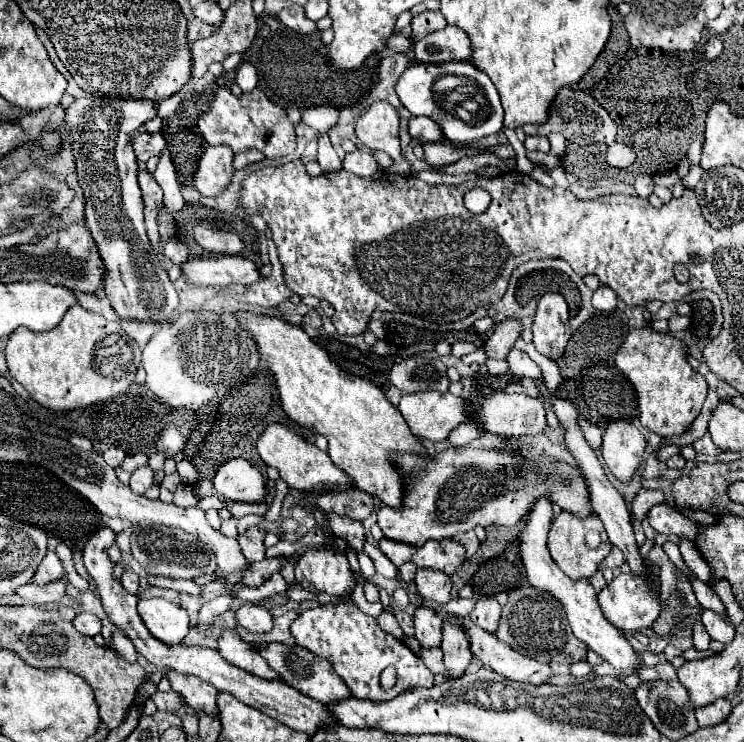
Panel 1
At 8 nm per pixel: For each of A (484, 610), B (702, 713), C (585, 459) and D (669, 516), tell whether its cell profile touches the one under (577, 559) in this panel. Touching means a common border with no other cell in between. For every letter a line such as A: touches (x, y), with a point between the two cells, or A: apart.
A: apart
B: apart
C: touches (603, 528)
D: apart

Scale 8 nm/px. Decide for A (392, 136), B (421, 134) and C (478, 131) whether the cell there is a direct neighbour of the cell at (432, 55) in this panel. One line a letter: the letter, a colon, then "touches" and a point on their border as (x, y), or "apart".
A: apart
B: apart
C: touches (443, 62)

